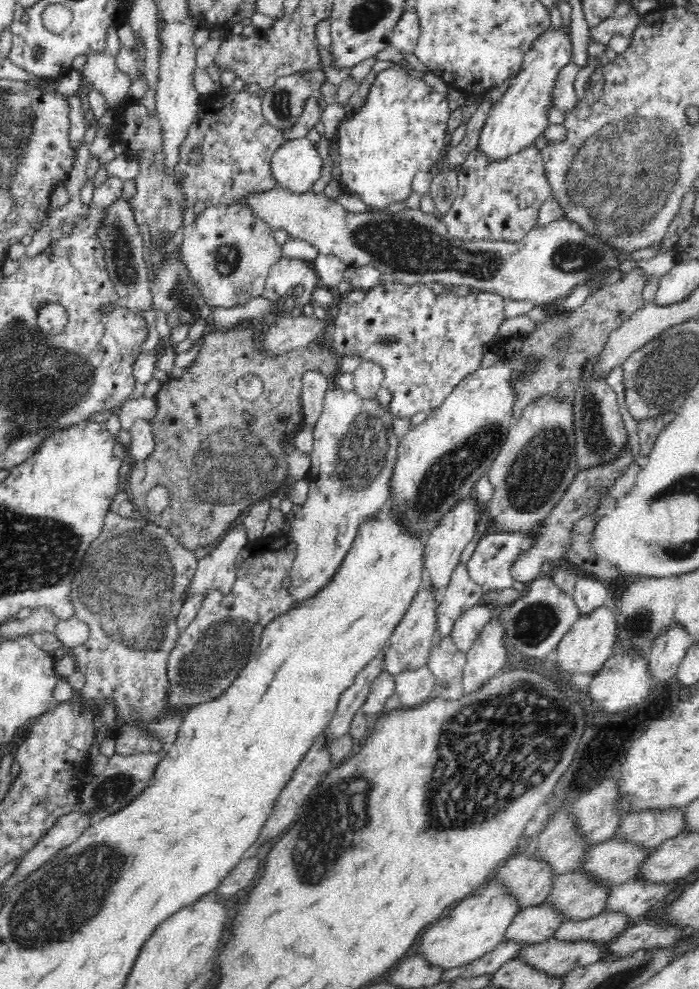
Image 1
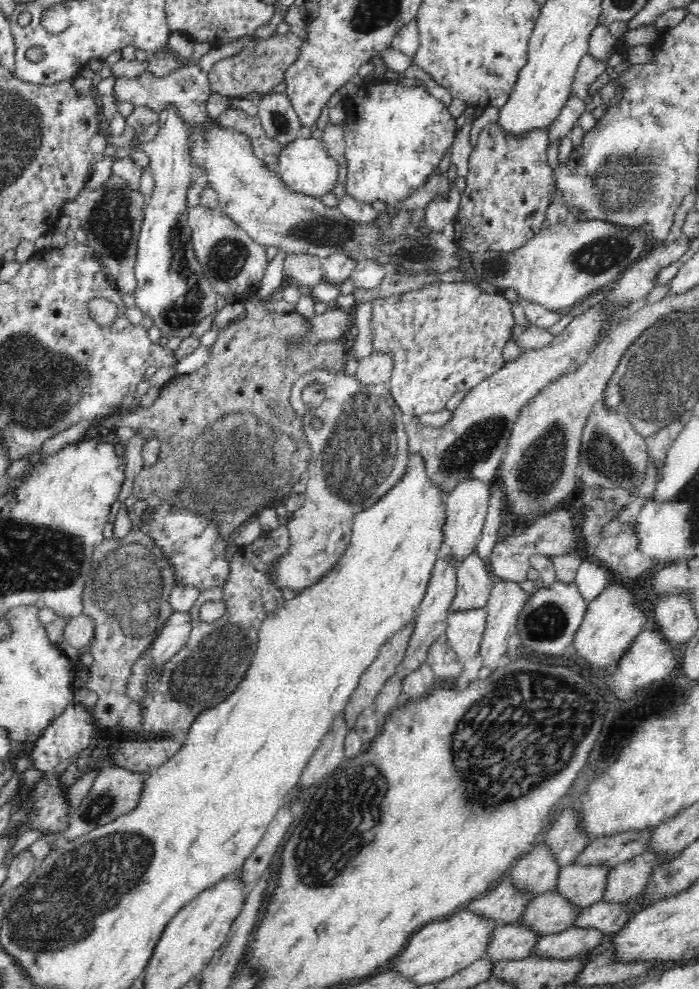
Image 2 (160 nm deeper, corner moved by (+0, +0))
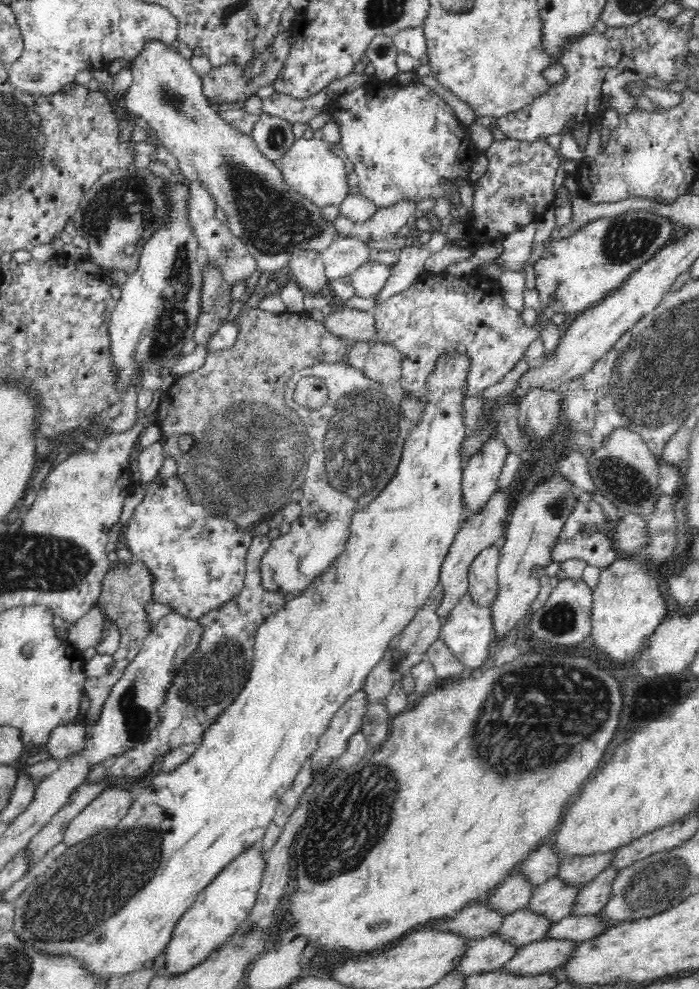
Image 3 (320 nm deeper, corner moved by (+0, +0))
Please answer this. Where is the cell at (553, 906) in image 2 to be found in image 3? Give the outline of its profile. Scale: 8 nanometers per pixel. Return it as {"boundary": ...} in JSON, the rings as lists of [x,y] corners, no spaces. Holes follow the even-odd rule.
{"boundary":[[[528,908],[521,909],[505,916],[498,936],[521,947],[534,941],[548,939],[554,924],[546,914],[539,914]]]}

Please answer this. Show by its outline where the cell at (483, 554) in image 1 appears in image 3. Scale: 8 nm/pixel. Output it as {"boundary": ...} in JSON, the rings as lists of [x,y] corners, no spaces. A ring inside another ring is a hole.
{"boundary":[[[578,500],[573,511],[568,513],[557,537],[553,540],[550,561],[564,562],[569,559],[578,559],[590,566],[608,568],[616,561],[616,551],[611,545],[612,540],[609,539],[609,528],[610,523],[600,504],[594,500],[588,500],[588,502]]]}

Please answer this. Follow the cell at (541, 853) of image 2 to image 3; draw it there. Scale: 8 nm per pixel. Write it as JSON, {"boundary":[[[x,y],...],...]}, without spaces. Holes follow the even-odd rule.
{"boundary":[[[518,867],[486,898],[486,901],[491,908],[510,915],[512,912],[528,908],[534,897],[534,890],[536,886],[530,881],[530,877]]]}

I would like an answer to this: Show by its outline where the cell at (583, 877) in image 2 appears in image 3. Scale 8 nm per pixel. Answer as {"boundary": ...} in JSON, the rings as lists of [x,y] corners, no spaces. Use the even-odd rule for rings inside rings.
{"boundary":[[[562,877],[549,878],[536,886],[528,910],[546,914],[549,920],[559,922],[575,912],[582,888],[583,885],[566,883]]]}

